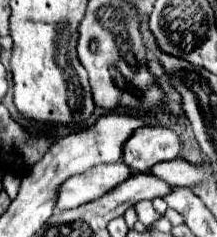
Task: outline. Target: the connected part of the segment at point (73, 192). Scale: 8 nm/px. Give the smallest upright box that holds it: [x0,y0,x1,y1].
[57,161,131,211]

